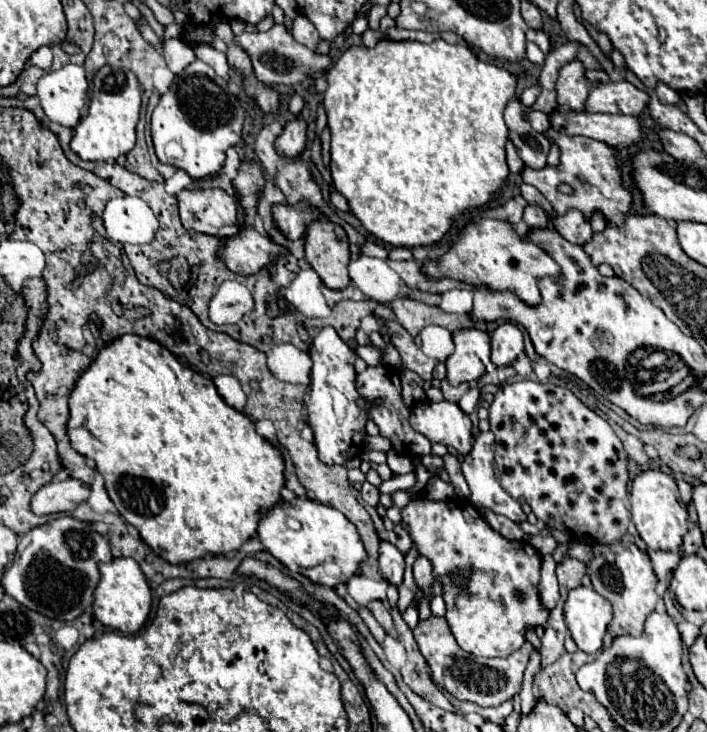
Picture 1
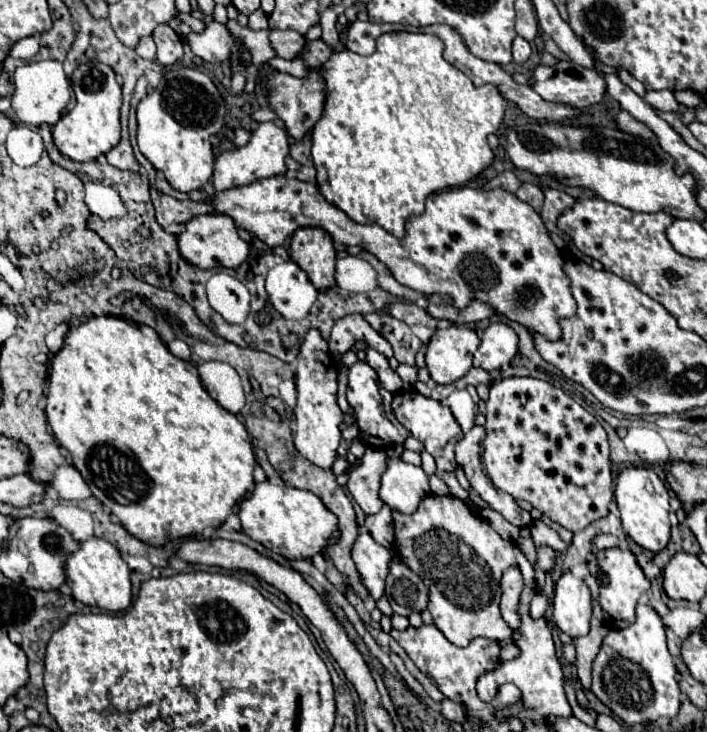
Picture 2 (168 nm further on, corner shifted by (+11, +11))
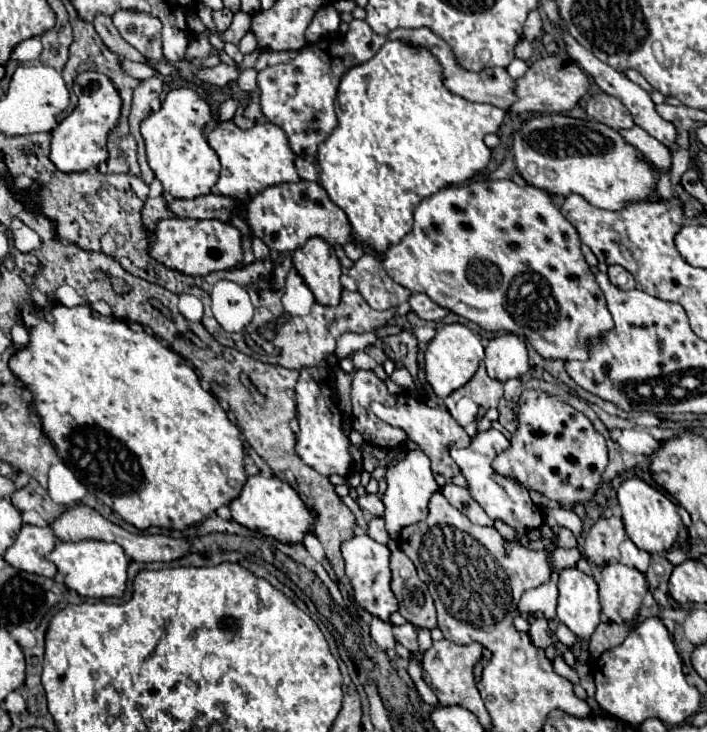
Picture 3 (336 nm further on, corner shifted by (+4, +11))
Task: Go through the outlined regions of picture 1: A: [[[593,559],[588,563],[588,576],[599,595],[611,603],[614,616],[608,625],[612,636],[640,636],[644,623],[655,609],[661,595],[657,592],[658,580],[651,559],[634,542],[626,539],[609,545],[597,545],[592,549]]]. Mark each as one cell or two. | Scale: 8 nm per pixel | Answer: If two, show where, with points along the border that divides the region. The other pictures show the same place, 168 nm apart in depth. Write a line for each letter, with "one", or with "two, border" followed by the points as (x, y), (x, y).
A: one

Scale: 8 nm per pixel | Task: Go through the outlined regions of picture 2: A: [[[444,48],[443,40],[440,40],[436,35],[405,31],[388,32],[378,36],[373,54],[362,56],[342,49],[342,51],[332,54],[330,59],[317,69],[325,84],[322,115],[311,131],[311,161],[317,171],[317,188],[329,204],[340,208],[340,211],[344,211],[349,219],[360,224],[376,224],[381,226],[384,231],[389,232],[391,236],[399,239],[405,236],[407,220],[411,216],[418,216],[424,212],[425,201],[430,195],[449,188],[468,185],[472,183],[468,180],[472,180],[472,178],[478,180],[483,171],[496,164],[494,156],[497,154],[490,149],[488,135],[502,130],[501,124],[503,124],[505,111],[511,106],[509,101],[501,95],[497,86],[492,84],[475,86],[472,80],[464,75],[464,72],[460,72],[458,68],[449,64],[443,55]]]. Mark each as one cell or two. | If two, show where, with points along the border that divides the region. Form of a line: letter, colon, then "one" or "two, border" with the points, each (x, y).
A: one

